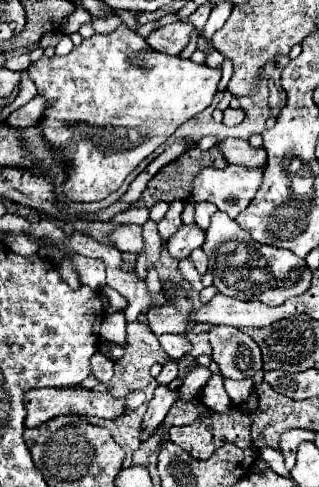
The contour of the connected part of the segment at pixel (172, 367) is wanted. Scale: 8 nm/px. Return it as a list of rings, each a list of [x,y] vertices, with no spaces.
[[[168,360],[162,366],[162,372],[156,376],[156,380],[158,380],[158,384],[170,384],[176,376],[178,376],[178,364],[174,360]]]

